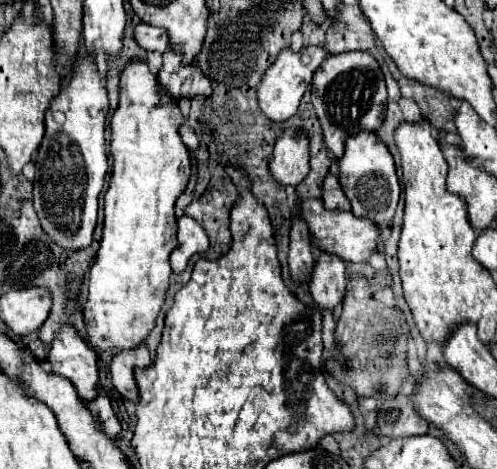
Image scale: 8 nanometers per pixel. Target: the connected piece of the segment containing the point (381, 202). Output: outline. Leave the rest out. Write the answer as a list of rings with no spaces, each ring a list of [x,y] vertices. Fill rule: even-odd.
[[[360,132],[346,140],[346,152],[340,160],[340,184],[352,204],[352,214],[358,218],[370,218],[374,224],[390,224],[400,200],[400,184],[396,178],[394,158],[388,148],[376,138],[376,134]]]

